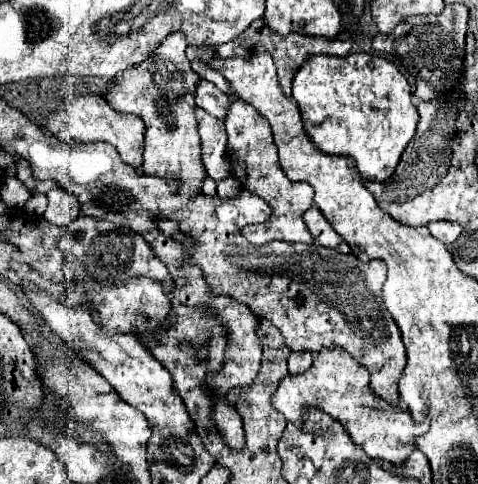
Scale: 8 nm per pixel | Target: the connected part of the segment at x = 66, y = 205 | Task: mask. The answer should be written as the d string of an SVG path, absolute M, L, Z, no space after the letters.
M60 186L50 190L46 196L48 196L48 208L44 212L44 218L50 224L68 226L72 220L80 216L78 200L72 194L66 194L66 190L62 190Z

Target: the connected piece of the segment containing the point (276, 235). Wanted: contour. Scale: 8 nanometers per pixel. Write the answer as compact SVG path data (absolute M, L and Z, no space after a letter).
M240 98L230 104L230 112L226 114L227 149L230 154L240 156L246 162L248 180L244 182L244 188L258 194L272 206L272 216L264 224L246 226L242 234L252 242L254 246L266 244L270 240L290 240L290 242L312 242L312 236L302 220L304 212L314 204L314 188L310 184L302 182L290 182L286 174L282 174L280 162L278 162L278 150L272 140L270 122L260 116L248 102L242 102Z

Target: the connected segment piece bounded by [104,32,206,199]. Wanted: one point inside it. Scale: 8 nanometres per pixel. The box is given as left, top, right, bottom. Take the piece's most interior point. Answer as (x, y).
(160, 90)

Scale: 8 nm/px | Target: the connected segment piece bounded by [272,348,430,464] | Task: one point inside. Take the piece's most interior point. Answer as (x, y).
(339, 385)

